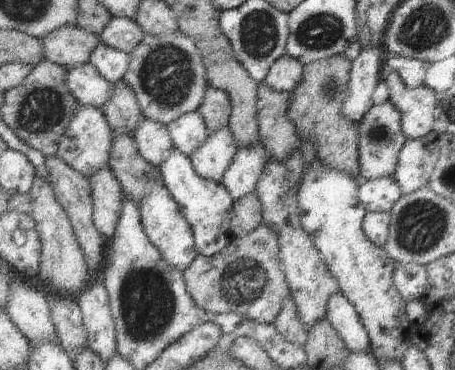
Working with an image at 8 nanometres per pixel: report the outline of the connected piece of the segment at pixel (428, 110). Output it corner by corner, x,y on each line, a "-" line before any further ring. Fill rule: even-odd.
391,72
386,78
388,102
400,110
402,132
407,139
416,140
424,136
433,137
436,122
437,92
426,85
410,88
396,74

